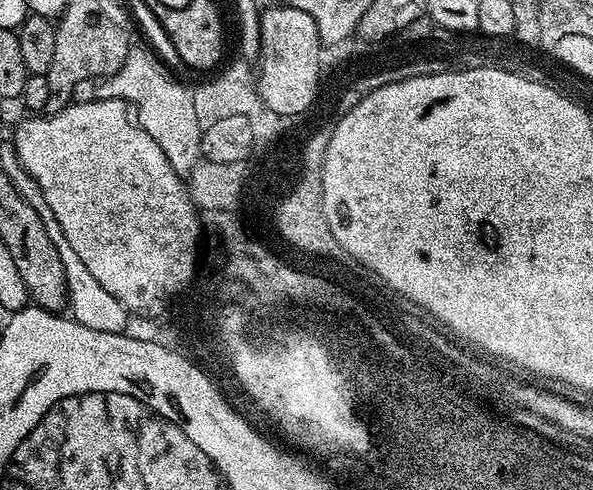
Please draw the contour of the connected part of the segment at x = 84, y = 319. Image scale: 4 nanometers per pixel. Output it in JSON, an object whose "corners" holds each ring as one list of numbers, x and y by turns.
{"corners":[[26,180,24,184,23,196,25,201,33,208,35,215,39,215,39,218,43,221,47,234,59,253,59,259,62,260,68,289,67,309,71,314,72,320,78,321,83,327,91,327,91,331,125,333,127,329,125,324,131,320,125,306,119,303,119,299,115,299,115,295,103,291,103,287,99,287,99,283,91,275,91,271,87,271,87,267,83,267,83,259,79,259,79,255,75,255,75,250,71,247,71,243,67,243,67,235,63,235,63,227,59,227,59,219,55,219,55,215,51,215,51,207,47,207,47,199,43,199,41,188,30,180]]}

